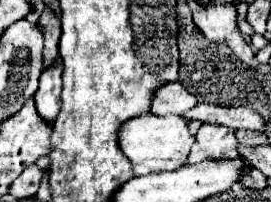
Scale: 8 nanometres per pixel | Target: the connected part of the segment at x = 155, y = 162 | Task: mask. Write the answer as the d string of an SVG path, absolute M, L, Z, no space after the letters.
M140 115L136 119L128 119L118 131L118 145L122 147L124 155L132 163L134 175L148 175L148 173L164 173L176 171L186 163L190 147L194 145L194 135L188 131L188 123L176 115Z

